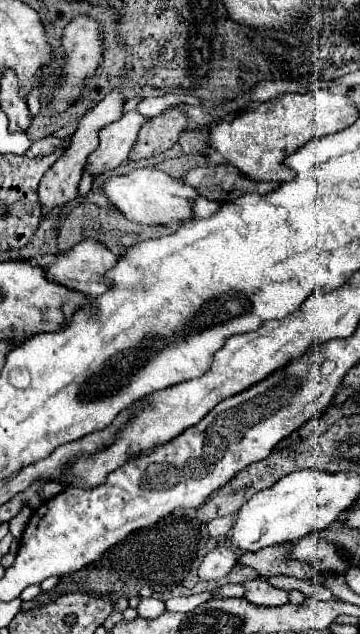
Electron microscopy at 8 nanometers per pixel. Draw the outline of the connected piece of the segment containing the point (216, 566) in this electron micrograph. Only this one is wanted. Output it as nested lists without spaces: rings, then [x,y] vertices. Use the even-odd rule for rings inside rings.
[[[215,546],[211,552],[205,554],[197,574],[201,580],[219,580],[229,574],[229,570],[235,566],[235,562],[237,562],[235,550],[231,550],[227,546]]]

